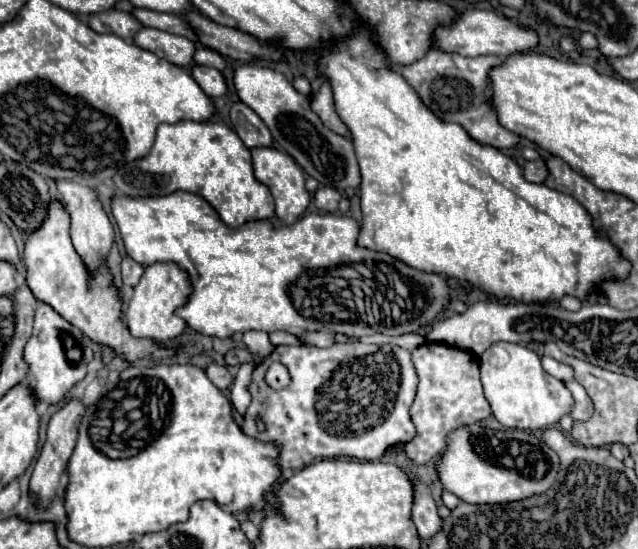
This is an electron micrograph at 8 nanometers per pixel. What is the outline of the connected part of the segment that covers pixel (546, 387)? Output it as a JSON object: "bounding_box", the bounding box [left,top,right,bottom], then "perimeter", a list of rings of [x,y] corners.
{"bounding_box":[478,342,572,430],"perimeter":[[[496,342],[478,360],[484,396],[492,406],[494,418],[502,426],[518,430],[544,430],[558,424],[564,414],[570,414],[572,394],[560,380],[544,372],[538,354],[526,346]]]}

